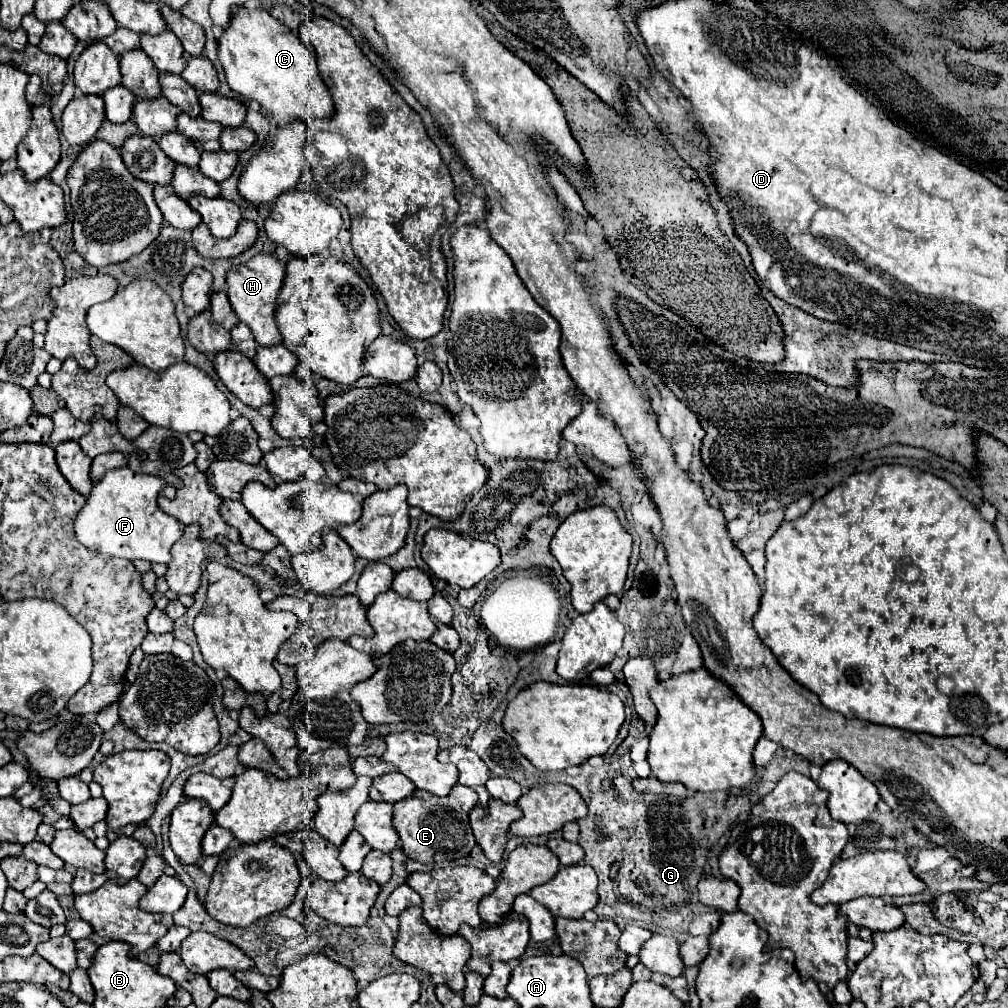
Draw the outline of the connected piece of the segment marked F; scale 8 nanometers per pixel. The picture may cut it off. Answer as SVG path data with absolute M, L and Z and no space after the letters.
M117 467L117 469L107 471L103 475L103 479L93 485L85 507L79 511L79 515L75 519L75 535L77 535L77 539L85 547L91 547L93 551L99 551L103 555L123 557L123 559L129 559L129 561L145 559L145 561L151 561L151 563L167 563L171 559L169 551L171 551L173 543L183 535L183 529L181 529L181 523L177 519L171 519L171 515L165 515L157 507L157 495L165 490L168 490L166 495L169 496L171 492L169 490L176 489L167 485L159 477L135 473L129 467Z

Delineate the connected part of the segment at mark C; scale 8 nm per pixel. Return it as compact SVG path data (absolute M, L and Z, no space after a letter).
M239 7L219 37L217 55L229 87L257 101L263 111L273 115L275 123L289 123L295 119L313 121L333 113L331 93L319 75L315 53L299 41L289 27L281 25L269 9Z

